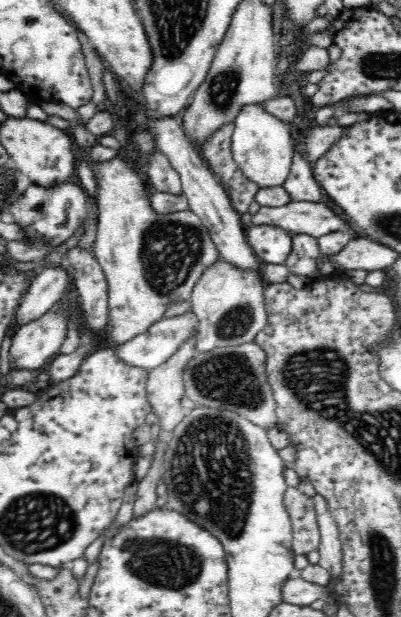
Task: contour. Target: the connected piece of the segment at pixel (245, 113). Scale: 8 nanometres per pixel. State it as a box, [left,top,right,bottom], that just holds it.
[230,104,295,188]

